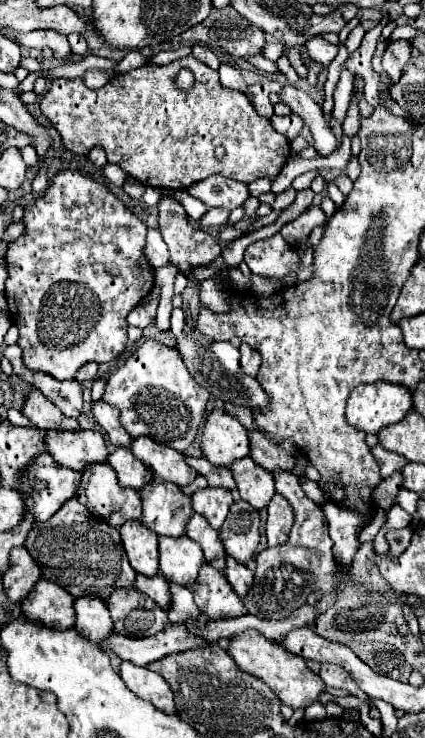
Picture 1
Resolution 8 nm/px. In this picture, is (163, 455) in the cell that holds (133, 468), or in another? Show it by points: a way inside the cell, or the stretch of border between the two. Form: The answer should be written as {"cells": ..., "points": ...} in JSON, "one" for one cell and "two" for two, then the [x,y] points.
{"cells":"two","points":[[129,446],[132,453],[150,469],[153,480]]}

